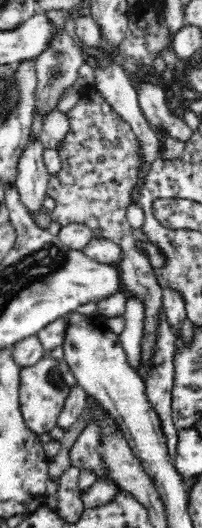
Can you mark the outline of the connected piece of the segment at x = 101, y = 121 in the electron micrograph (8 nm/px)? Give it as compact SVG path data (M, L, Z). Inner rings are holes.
M85 87L82 88L80 92L79 104L74 105L70 110L66 112L66 117L68 117L68 130L67 135L62 138L62 142L59 142L58 146L55 148L60 157L60 171L55 174L49 174L48 178L48 189L47 196L50 197L54 203L56 204L55 209L51 212L51 218L54 223L58 223L61 227L67 226L71 223L80 223L88 226L90 230L93 231L93 237L101 237L104 239L108 239L111 242L114 242L117 246L120 246L121 249L121 260L120 260L120 274L122 286L130 290L130 294L135 294L141 302L144 302L144 307L146 307L146 326L144 326L143 332L143 343L141 346L142 354L141 354L141 365L139 366L139 374L141 377L148 378L148 368L150 368L150 358L152 358L152 348L154 348L154 332L156 332L156 328L159 324L160 312L163 308L162 302L162 290L163 288L159 285L155 270L150 263L150 259L142 248L137 246L136 241L137 238L133 235L133 229L130 227L130 224L127 222L126 210L128 206L131 204L133 200L133 187L137 184L137 171L139 170L138 164L140 164L140 157L138 157L138 139L136 139L136 135L131 131L131 126L112 108L112 105L102 96L102 93L98 91L95 87Z

